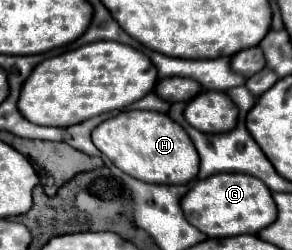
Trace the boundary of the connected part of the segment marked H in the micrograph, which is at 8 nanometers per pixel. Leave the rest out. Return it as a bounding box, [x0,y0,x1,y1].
[92,111,198,185]

